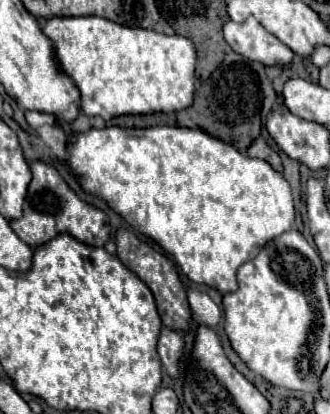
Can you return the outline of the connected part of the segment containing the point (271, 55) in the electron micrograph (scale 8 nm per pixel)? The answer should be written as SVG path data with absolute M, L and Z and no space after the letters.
M247 18L243 24L225 22L223 36L227 44L241 56L251 62L259 62L263 66L281 64L283 68L291 66L293 52L283 46L273 34L269 34L255 18Z

